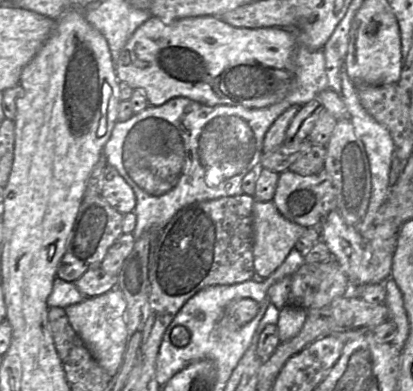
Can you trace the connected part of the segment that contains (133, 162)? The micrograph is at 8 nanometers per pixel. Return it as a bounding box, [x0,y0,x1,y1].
[103,26,329,240]

